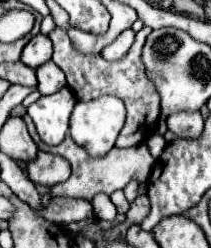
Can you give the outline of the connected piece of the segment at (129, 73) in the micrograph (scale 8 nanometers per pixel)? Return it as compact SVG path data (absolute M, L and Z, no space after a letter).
M55 27L55 31L49 35L49 39L53 41L53 61L65 73L67 85L79 101L91 101L101 95L115 95L125 103L127 121L125 121L125 129L119 133L117 147L137 147L139 143L147 141L155 133L155 127L159 121L157 93L153 93L153 85L149 85L149 79L145 77L145 71L141 65L141 49L143 49L145 37L149 33L151 33L151 29L143 27L137 33L135 43L131 45L129 53L125 57L121 57L119 61L107 61L101 55L83 55L81 51L77 51L73 47L71 39L67 37L65 29L61 29L61 27Z

